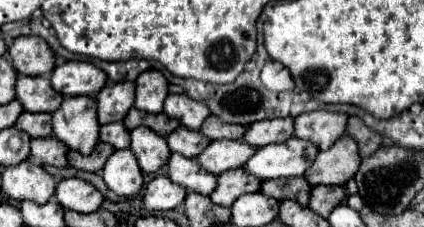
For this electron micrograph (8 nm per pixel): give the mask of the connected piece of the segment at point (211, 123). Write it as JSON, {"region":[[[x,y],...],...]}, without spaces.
{"region":[[[209,116],[203,122],[199,132],[205,134],[207,138],[211,138],[211,140],[225,140],[225,138],[241,140],[243,134],[245,134],[245,128],[243,126],[233,126],[233,124],[227,124],[227,122],[223,122],[223,120],[215,118],[215,116]]]}

